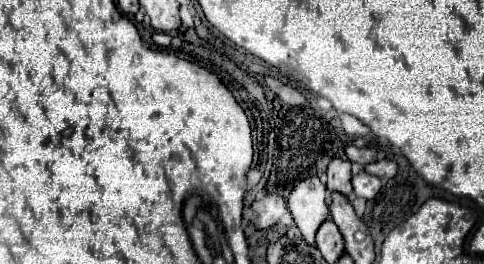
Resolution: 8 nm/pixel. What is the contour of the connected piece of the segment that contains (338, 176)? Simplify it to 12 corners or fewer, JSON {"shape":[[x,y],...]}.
{"shape":[[333,158],[327,168],[329,192],[353,196],[351,164]]}

